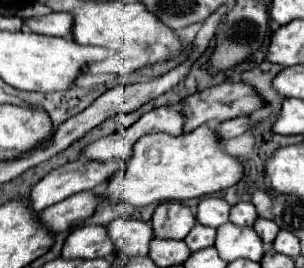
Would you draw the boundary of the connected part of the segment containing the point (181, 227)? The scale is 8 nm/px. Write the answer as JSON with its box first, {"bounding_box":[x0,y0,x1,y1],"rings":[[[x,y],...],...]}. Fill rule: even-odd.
{"bounding_box":[152,202,196,240],"rings":[[[164,202],[154,210],[152,226],[156,238],[172,238],[184,240],[188,232],[194,228],[196,216],[182,202]]]}

